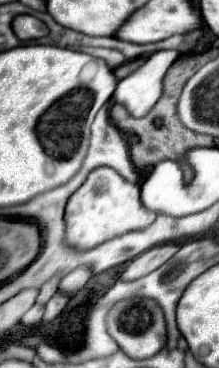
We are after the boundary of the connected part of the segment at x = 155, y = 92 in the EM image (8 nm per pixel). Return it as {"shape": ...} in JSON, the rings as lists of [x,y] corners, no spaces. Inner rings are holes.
{"shape":[[[157,51],[157,53],[153,53],[139,69],[135,69],[133,73],[129,73],[125,79],[121,79],[117,83],[117,89],[113,93],[113,101],[115,103],[121,103],[133,117],[143,117],[157,103],[157,99],[161,97],[163,77],[165,77],[167,69],[171,67],[171,63],[177,57],[179,57],[177,51]]]}

